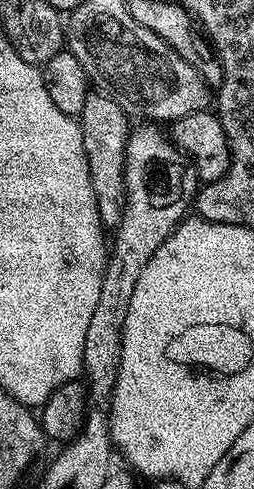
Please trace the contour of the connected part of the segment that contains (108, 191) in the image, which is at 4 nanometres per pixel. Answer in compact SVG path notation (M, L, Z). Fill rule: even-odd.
M90 93L78 122L82 133L82 145L86 149L86 161L90 169L90 181L96 194L96 208L105 228L119 227L124 212L126 181L124 180L124 154L128 144L130 116L107 93Z

